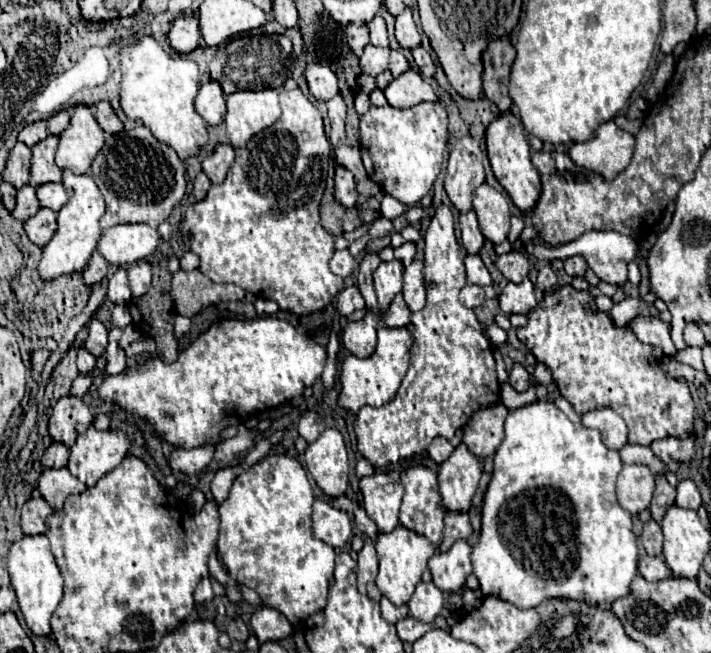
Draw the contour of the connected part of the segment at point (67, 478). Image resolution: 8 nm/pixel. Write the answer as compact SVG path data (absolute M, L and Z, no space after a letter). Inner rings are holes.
M46 468L40 476L38 490L52 504L54 510L60 510L70 494L80 494L86 490L86 486L80 480L76 480L68 472L68 468L58 468L58 470Z

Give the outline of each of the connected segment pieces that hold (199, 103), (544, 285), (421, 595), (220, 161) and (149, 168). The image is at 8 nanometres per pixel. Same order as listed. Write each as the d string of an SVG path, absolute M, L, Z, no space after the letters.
M210 80L200 86L200 92L196 96L196 112L212 126L216 126L224 120L226 98L224 98L220 84L216 84L216 80Z
M544 266L544 268L538 272L538 282L536 282L536 286L538 286L542 292L548 292L548 290L552 290L552 288L556 286L556 274L554 274L554 270L552 270L550 266Z
M420 582L408 600L408 616L420 622L434 622L444 606L444 594L430 582Z
M218 144L214 154L204 158L202 170L212 184L220 184L226 178L226 172L232 166L232 162L234 162L234 148L230 144Z
M142 124L132 130L106 136L104 148L92 162L92 178L96 180L106 200L106 214L100 220L100 226L110 228L116 224L146 222L156 228L168 220L172 208L184 198L184 174L184 164L176 152L168 144L156 140Z

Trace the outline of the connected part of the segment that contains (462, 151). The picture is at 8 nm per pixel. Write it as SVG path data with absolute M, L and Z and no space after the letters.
M464 136L450 150L444 188L454 208L464 214L472 210L472 194L484 182L482 148L472 136Z

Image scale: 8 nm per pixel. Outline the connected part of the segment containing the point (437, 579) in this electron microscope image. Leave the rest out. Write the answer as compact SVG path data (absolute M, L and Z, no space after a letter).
M456 540L448 552L436 552L428 560L434 584L442 592L462 592L466 578L472 574L472 546L466 540Z

